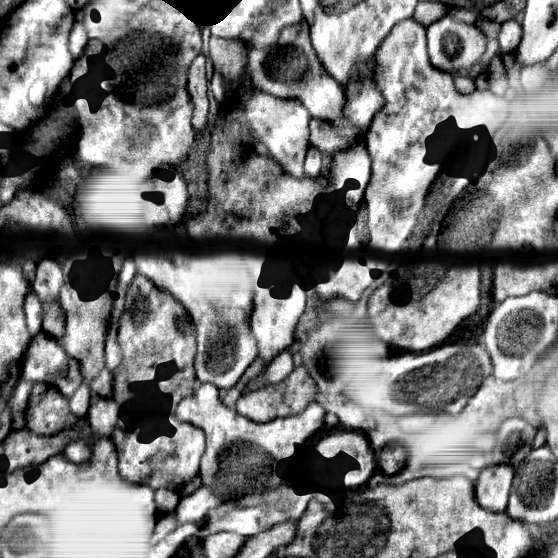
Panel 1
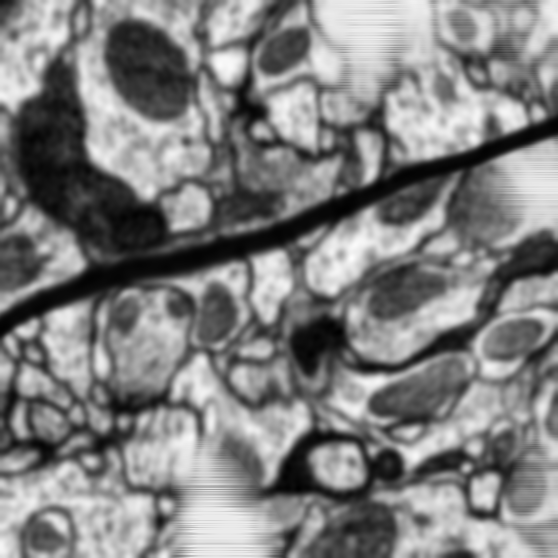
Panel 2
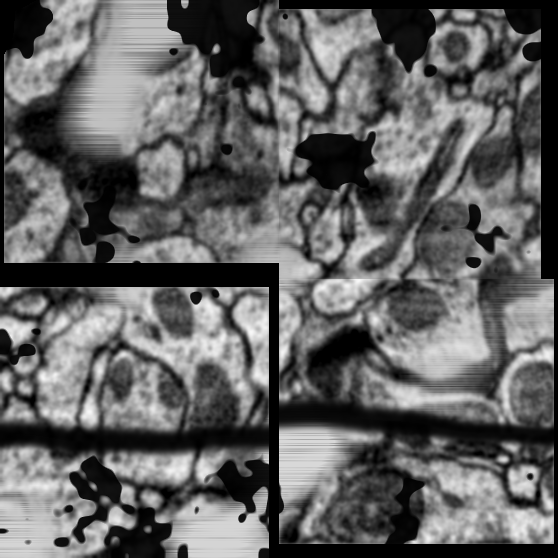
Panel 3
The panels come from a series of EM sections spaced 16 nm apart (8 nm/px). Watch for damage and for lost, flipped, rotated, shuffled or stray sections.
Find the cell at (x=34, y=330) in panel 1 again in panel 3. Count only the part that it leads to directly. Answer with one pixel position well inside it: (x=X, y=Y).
(x=8, y=381)

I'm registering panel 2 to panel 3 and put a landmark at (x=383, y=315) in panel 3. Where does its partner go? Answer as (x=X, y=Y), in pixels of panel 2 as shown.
(x=362, y=307)

